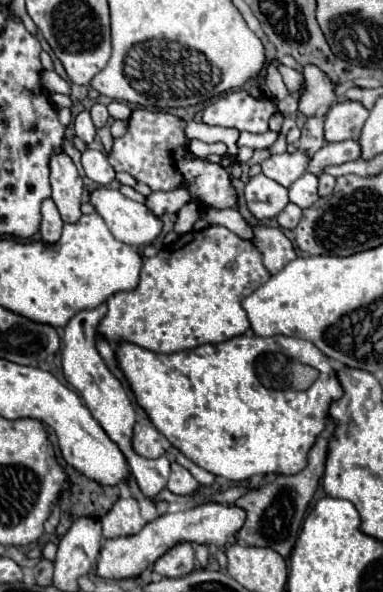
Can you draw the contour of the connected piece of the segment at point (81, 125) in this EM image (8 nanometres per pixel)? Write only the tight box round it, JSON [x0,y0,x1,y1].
[75,111,95,145]

